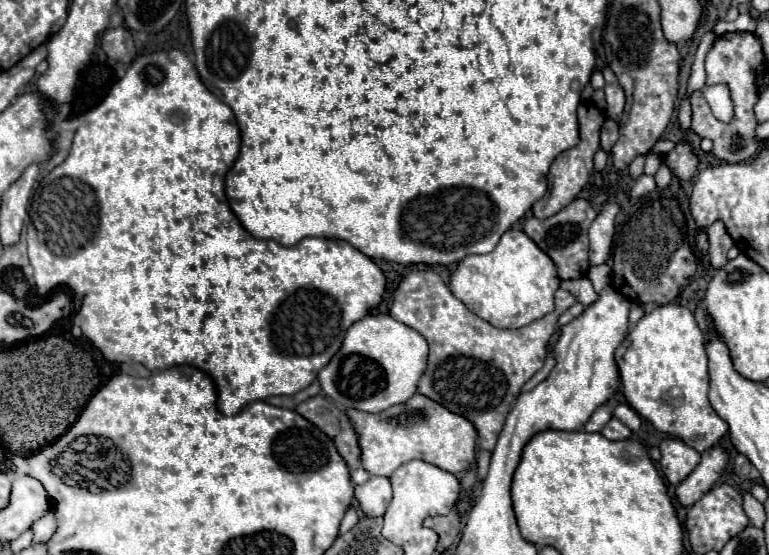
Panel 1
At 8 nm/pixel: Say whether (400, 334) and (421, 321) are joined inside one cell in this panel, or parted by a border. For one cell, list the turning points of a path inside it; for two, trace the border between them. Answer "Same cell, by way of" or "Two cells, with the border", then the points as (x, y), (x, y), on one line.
Two cells, with the border (388, 315), (406, 324), (409, 328), (416, 330), (427, 341), (429, 347), (428, 364), (419, 382), (418, 393)

